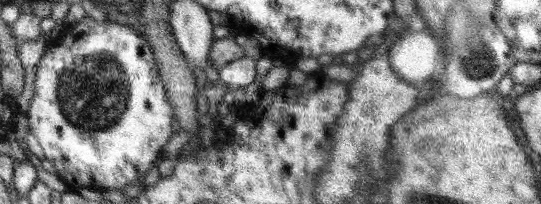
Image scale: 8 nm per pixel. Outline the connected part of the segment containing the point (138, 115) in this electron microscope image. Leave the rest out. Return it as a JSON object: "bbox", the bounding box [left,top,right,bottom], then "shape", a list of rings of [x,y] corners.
{"bbox":[25,16,173,188],"shape":[[[86,16],[76,24],[63,24],[59,34],[61,43],[54,48],[45,49],[45,53],[37,66],[35,67],[35,83],[33,88],[33,100],[29,111],[25,114],[27,117],[28,128],[35,138],[37,138],[41,148],[44,150],[45,158],[55,166],[57,175],[71,186],[71,188],[103,186],[105,188],[125,188],[125,184],[131,184],[139,178],[144,178],[147,172],[152,168],[156,161],[162,157],[162,146],[169,142],[169,138],[173,136],[173,108],[169,103],[163,82],[161,82],[160,74],[155,62],[151,45],[147,43],[147,39],[138,34],[130,26],[117,24],[115,22],[95,21],[93,18]]]}

